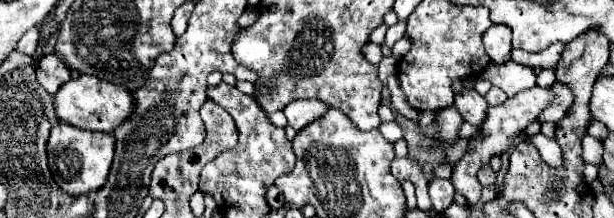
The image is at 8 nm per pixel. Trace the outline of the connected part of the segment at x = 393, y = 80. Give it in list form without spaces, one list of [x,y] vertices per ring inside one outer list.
[[[391,75],[388,78],[387,87],[391,92],[393,107],[404,117],[417,123],[419,115],[417,115],[417,119],[413,119],[413,113],[417,113],[417,110],[413,109],[406,101],[405,95],[399,87],[396,75]]]

